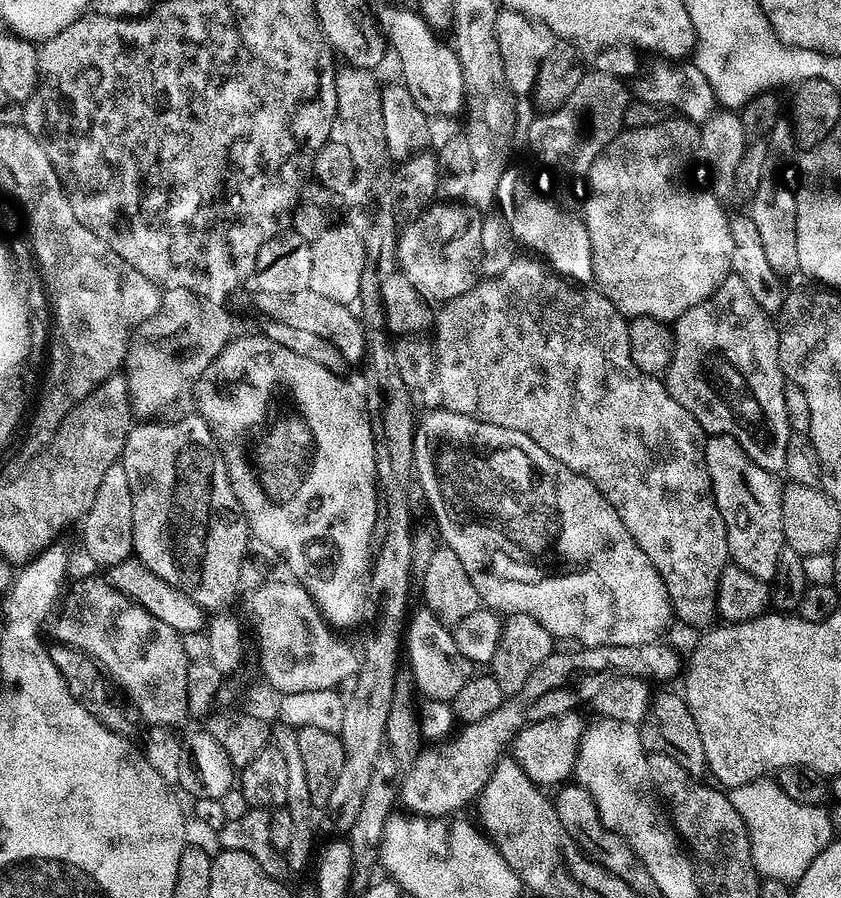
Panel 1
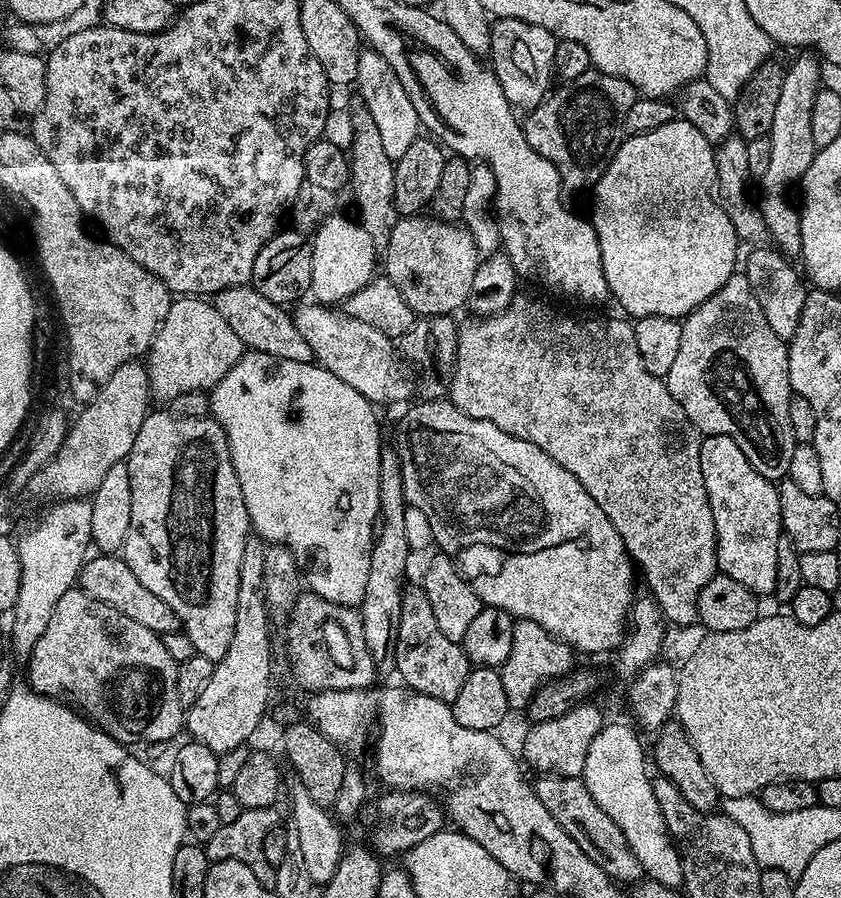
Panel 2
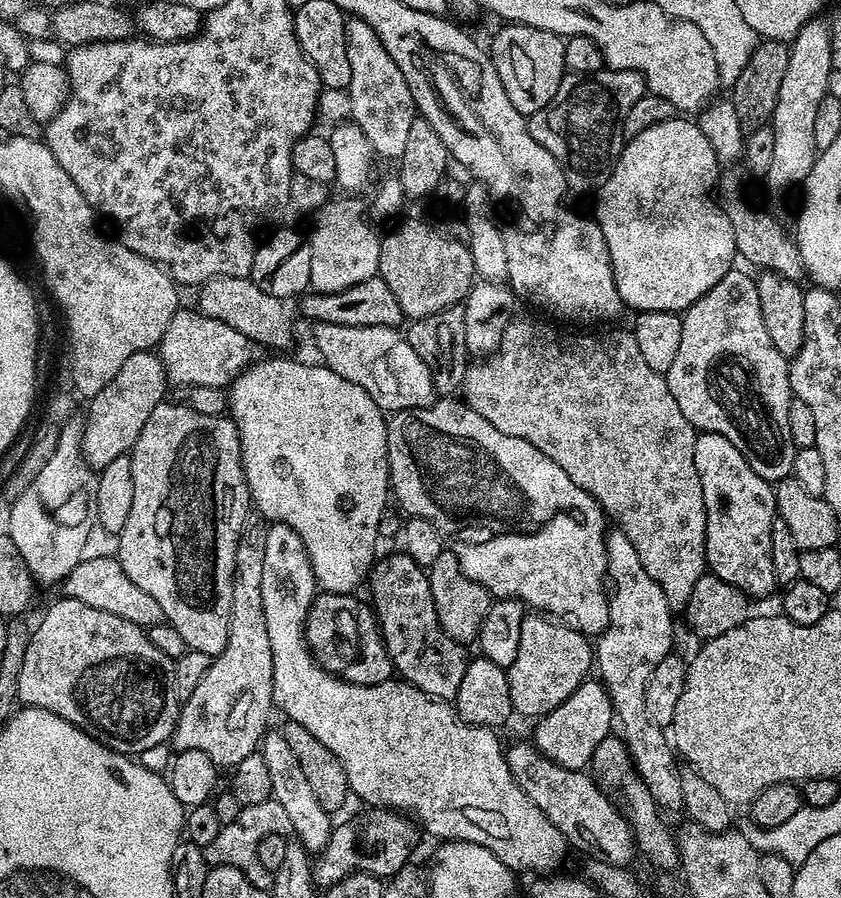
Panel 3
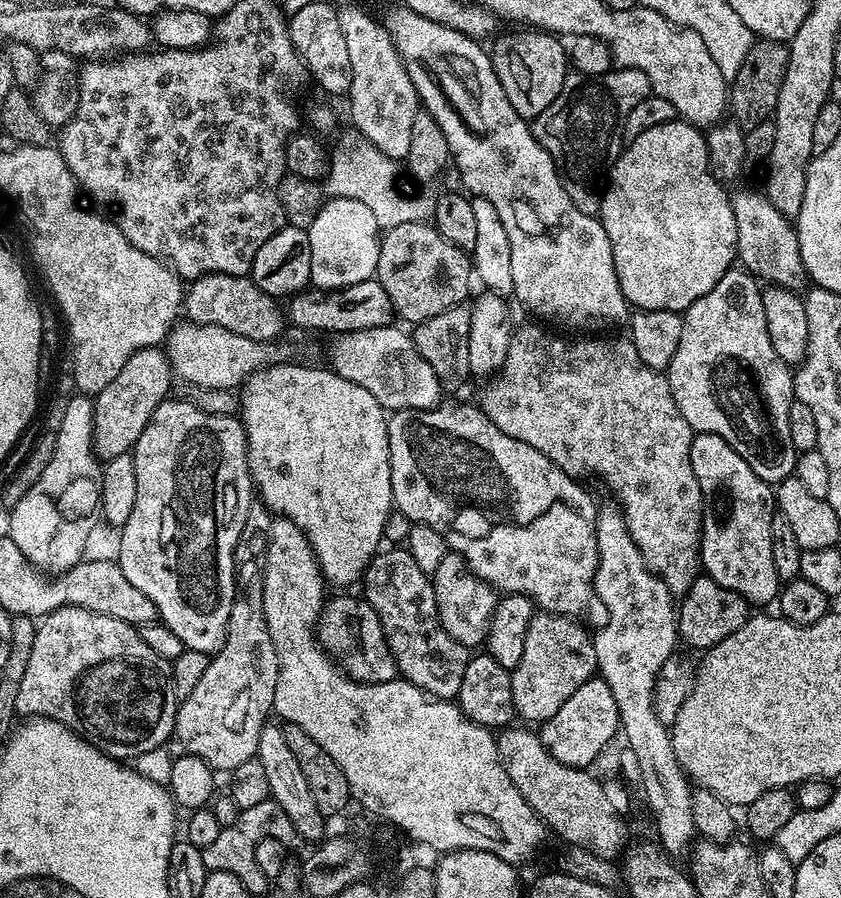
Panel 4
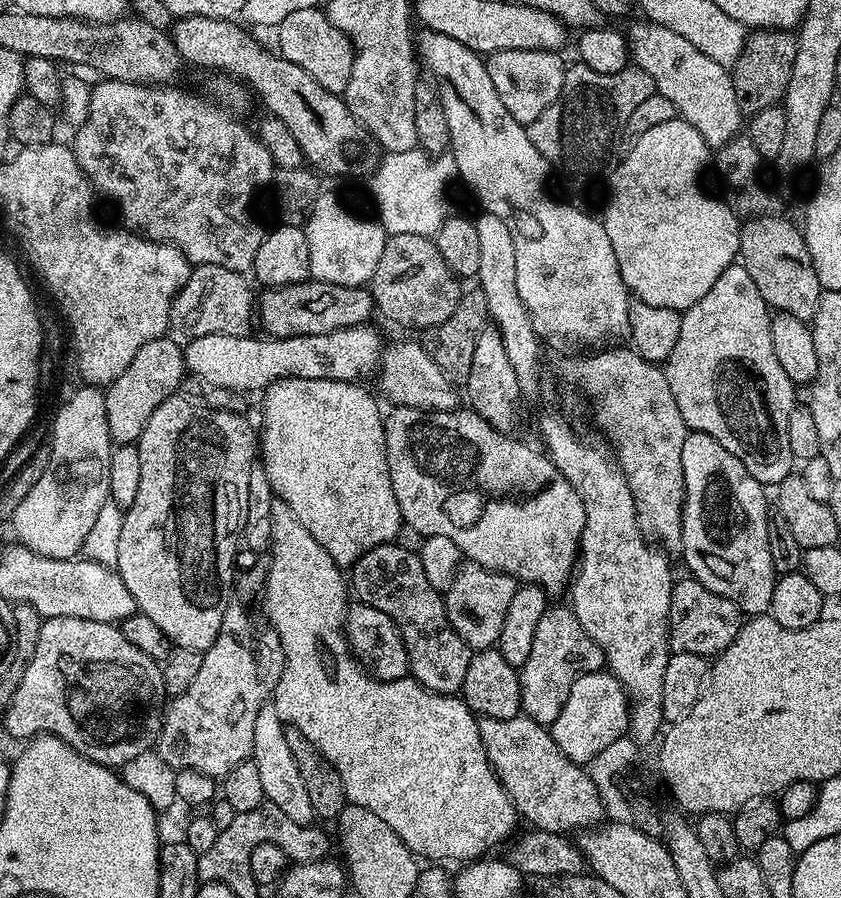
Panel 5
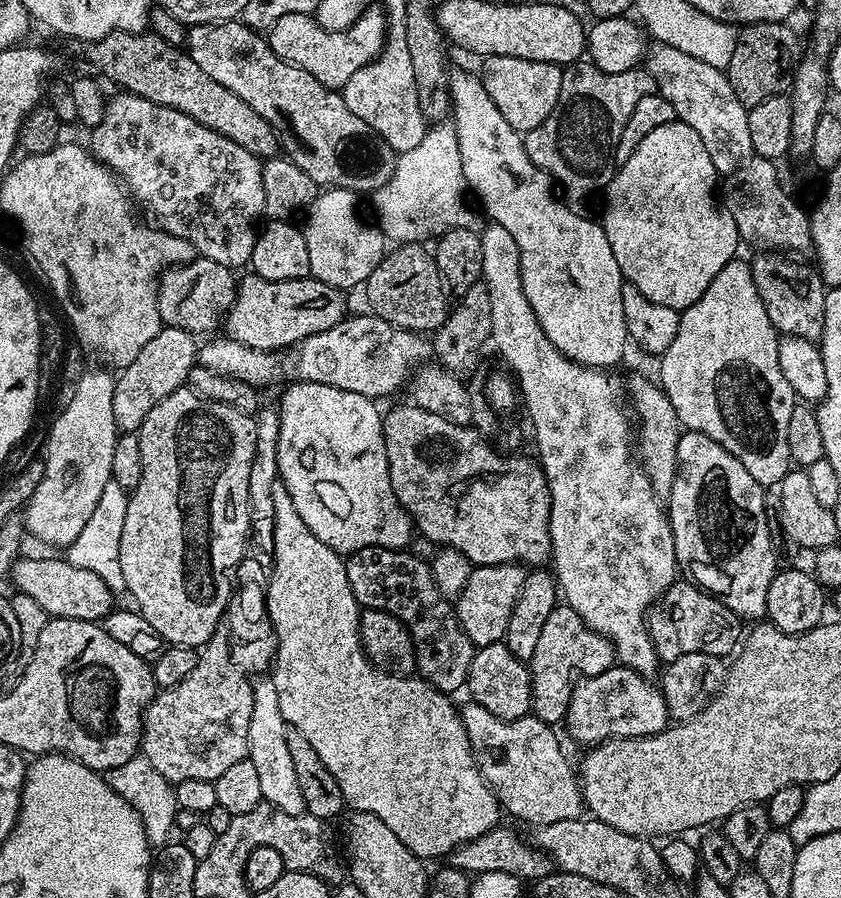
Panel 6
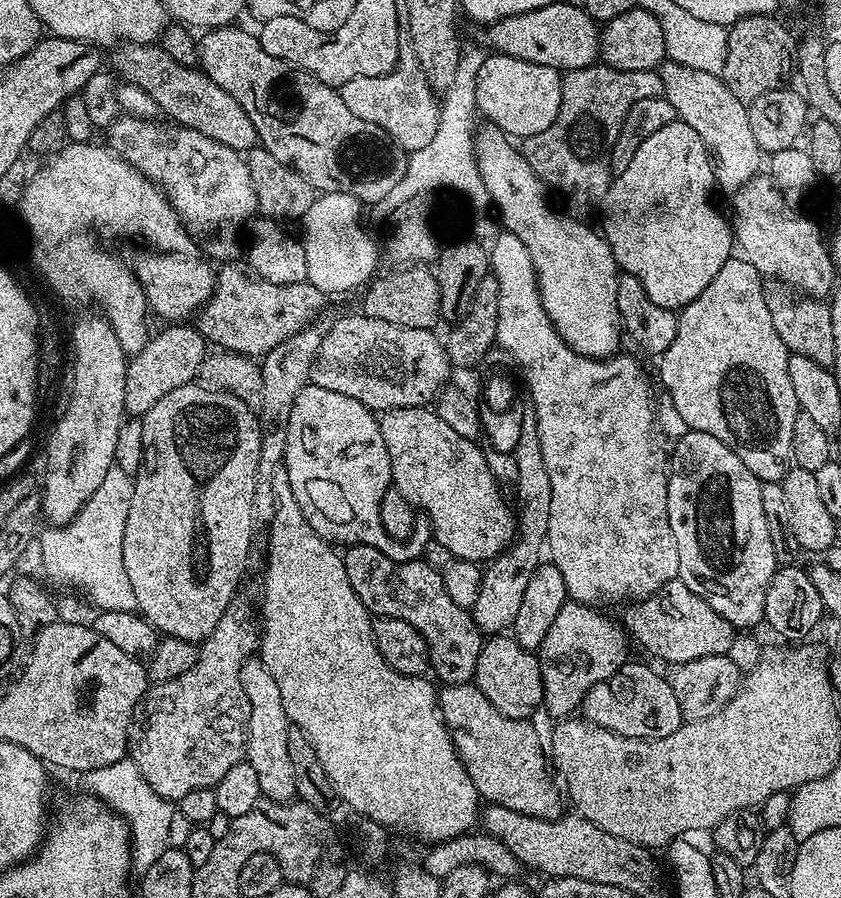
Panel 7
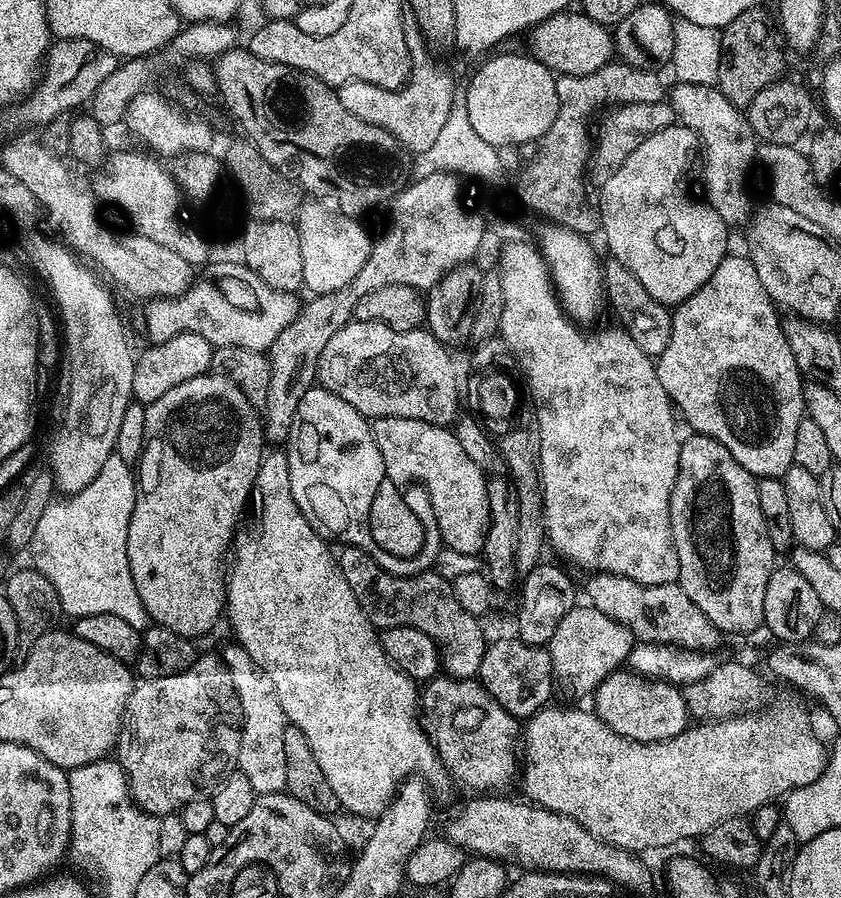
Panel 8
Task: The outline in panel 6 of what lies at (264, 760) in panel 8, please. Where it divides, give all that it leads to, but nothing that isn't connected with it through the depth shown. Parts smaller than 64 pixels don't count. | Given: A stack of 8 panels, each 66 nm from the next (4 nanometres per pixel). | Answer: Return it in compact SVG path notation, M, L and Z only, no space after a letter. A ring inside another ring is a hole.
M260 678L253 683L252 693L254 710L250 714L247 759L252 760L258 770L258 779L264 795L263 803L272 804L275 808L299 805L298 777L294 771L294 761L290 759L290 750L286 746L286 730L289 726L282 718L278 690L274 690L271 678Z

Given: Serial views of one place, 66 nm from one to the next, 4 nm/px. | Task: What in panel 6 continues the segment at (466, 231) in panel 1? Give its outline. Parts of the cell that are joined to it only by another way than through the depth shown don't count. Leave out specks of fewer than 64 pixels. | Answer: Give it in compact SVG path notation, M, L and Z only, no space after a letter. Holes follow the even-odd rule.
M419 243L405 244L392 249L381 260L380 265L368 275L367 281L362 288L362 291L368 295L368 304L372 307L369 308L371 315L382 318L399 328L404 328L408 332L435 333L436 329L446 322L450 311L450 300L448 304L447 298L444 297L444 294L446 295L446 285L436 268L433 253Z

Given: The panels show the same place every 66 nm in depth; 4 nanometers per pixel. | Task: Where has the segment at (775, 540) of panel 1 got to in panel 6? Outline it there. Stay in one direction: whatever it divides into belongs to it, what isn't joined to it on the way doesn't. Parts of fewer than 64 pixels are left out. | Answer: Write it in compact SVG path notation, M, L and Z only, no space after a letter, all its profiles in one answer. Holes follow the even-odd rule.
M681 431L680 441L678 442L678 458L676 459L676 477L672 483L671 490L666 493L666 511L668 513L668 521L672 527L672 533L674 534L676 562L679 571L691 583L698 585L699 588L703 588L711 596L716 596L726 606L730 606L730 610L734 610L734 614L738 614L741 621L744 622L748 622L748 620L752 620L751 622L759 621L767 613L766 590L770 590L770 582L776 577L778 571L778 565L776 565L778 557L775 548L772 546L770 526L766 522L765 495L765 485L756 481L754 474L750 474L750 470L746 470L746 466L742 466L742 462L738 462L738 458L734 458L734 454L730 454L730 450L726 450L721 444L714 442L714 438L706 438L706 434L701 432Z

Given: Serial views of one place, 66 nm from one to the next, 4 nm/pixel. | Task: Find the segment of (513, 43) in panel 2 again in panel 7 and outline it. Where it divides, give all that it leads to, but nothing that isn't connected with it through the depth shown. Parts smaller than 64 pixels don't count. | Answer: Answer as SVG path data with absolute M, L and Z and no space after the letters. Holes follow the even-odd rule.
M489 54L478 73L476 112L481 117L486 116L491 127L502 129L509 138L542 134L542 130L558 118L558 106L562 102L561 79L561 73L550 66L522 62L522 58Z

